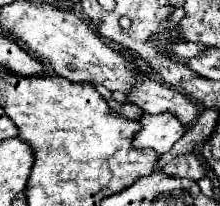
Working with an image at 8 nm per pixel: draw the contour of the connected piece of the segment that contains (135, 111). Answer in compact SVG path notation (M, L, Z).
M108 99L108 105L110 105L110 111L114 115L126 117L126 119L138 119L142 115L142 109L134 103L116 103L114 99Z

